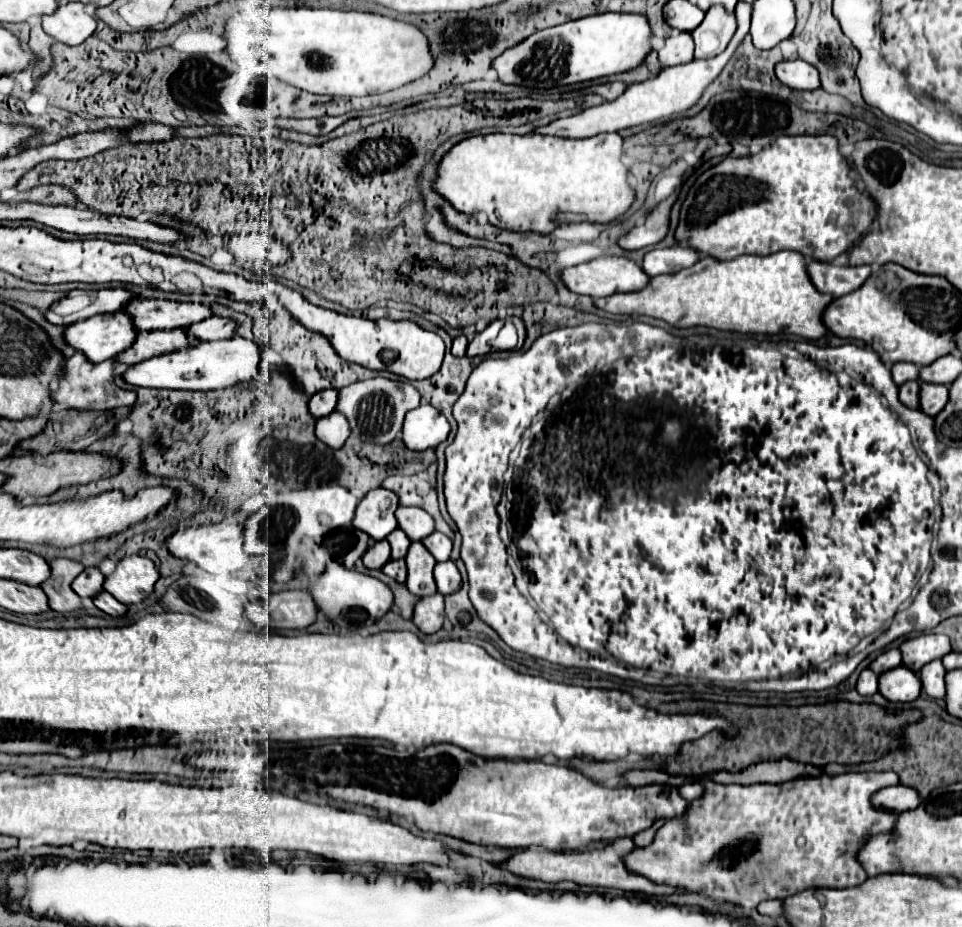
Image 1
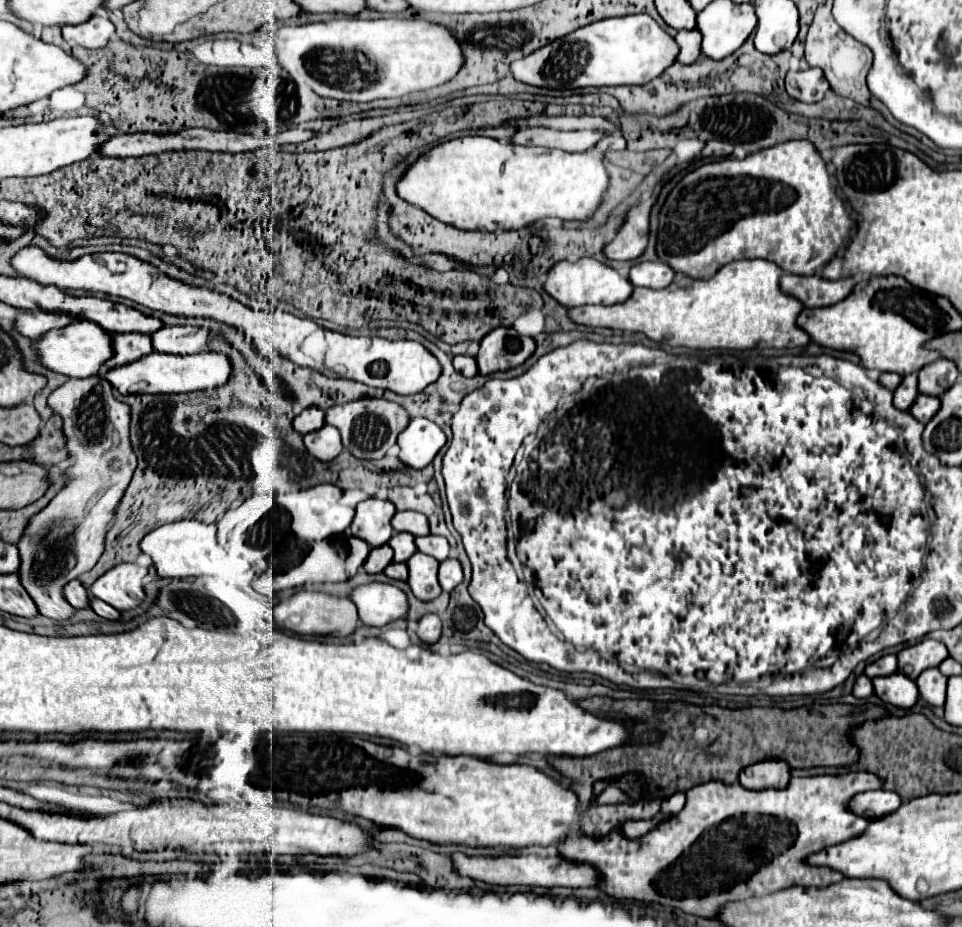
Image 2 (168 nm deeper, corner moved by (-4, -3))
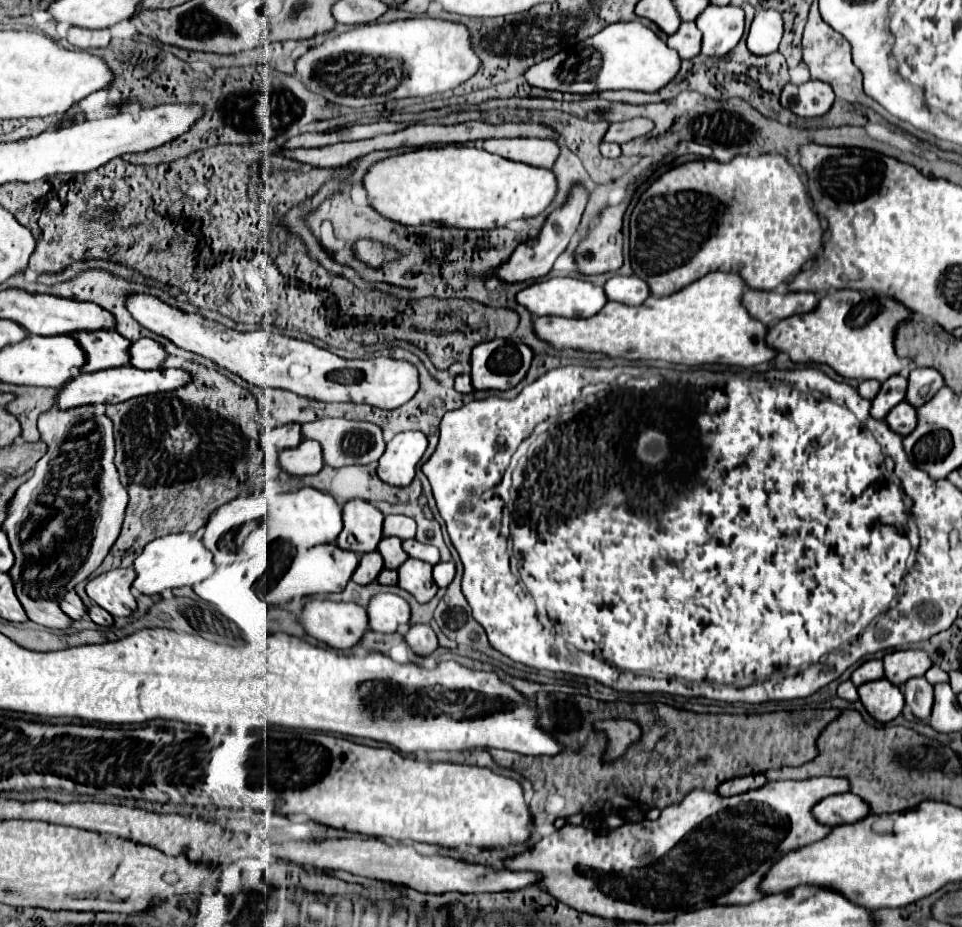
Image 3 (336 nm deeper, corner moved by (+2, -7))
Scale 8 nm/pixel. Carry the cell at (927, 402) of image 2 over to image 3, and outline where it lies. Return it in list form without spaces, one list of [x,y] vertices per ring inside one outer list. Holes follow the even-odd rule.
[[[903,401],[897,407],[893,407],[893,411],[889,411],[885,421],[889,423],[889,427],[895,433],[909,435],[913,431],[913,427],[917,427],[917,409],[913,409],[911,403]]]

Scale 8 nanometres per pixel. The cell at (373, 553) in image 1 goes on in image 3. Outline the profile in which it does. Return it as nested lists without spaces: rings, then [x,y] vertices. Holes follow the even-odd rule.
[[[371,551],[371,553],[365,553],[353,573],[353,581],[359,583],[359,585],[367,585],[371,583],[373,579],[377,579],[379,571],[383,569],[383,557],[379,551]]]

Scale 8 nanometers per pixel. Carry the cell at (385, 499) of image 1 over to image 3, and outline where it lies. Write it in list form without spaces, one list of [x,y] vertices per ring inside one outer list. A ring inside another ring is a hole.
[[[349,501],[343,507],[343,531],[337,537],[337,545],[355,551],[369,553],[377,549],[383,531],[383,513],[367,501]]]

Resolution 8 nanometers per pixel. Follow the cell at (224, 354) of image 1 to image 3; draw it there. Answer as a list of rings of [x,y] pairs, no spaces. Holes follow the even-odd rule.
[[[133,365],[125,367],[113,367],[111,371],[95,371],[95,373],[81,373],[77,379],[71,379],[59,393],[57,397],[57,407],[59,409],[71,409],[79,405],[89,405],[89,403],[121,403],[133,397],[141,395],[151,395],[151,393],[165,393],[165,391],[175,391],[179,387],[185,387],[193,381],[193,375],[185,369],[165,369],[165,371],[139,371]]]

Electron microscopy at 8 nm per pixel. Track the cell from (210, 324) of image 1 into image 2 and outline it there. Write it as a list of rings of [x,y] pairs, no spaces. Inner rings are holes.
[[[161,327],[151,333],[153,351],[165,355],[191,355],[209,343],[209,333],[201,327]]]

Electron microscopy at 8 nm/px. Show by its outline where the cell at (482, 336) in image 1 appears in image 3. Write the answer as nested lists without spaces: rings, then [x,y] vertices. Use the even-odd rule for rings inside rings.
[[[493,339],[477,345],[471,355],[471,379],[475,389],[511,389],[529,371],[533,351],[525,343]]]

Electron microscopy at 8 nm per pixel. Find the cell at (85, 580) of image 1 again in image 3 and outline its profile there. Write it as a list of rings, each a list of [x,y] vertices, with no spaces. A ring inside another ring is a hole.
[[[71,589],[71,591],[67,591],[67,595],[63,597],[63,601],[61,601],[61,609],[71,617],[71,619],[79,619],[87,609],[85,609],[85,605],[81,603],[81,599],[79,599],[79,595]]]

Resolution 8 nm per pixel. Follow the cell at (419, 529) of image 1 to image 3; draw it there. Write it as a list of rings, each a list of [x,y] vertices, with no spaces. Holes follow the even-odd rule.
[[[387,515],[383,523],[383,535],[385,537],[399,537],[399,539],[415,539],[417,525],[411,517],[405,515]]]

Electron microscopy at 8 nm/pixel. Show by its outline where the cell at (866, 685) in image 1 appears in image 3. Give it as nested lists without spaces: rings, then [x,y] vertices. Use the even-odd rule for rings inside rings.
[[[845,681],[839,685],[837,689],[837,695],[841,699],[847,699],[847,701],[857,701],[859,699],[859,693],[857,693],[857,687],[851,683],[851,681]]]

